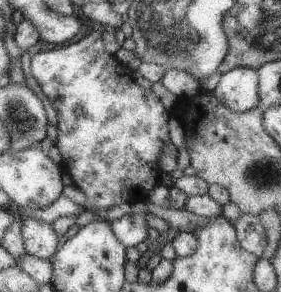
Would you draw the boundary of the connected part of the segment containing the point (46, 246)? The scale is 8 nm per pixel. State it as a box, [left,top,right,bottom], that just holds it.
[21,219,59,261]

